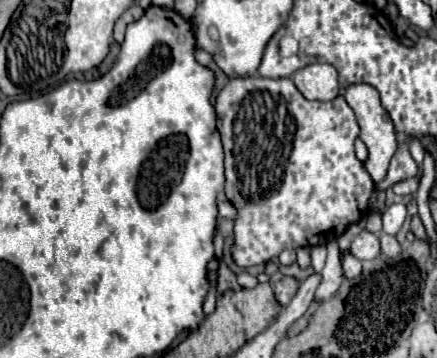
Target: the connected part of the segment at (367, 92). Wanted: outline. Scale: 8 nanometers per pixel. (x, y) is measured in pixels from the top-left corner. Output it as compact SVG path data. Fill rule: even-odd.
M351 84L351 86L347 86L345 100L347 100L347 104L353 108L353 112L357 116L357 124L361 128L359 138L365 142L365 146L369 150L369 158L365 162L365 168L371 174L371 178L379 184L385 178L387 168L389 168L389 160L397 150L397 138L395 138L393 122L391 122L389 114L383 110L383 106L379 102L379 92L369 84Z

